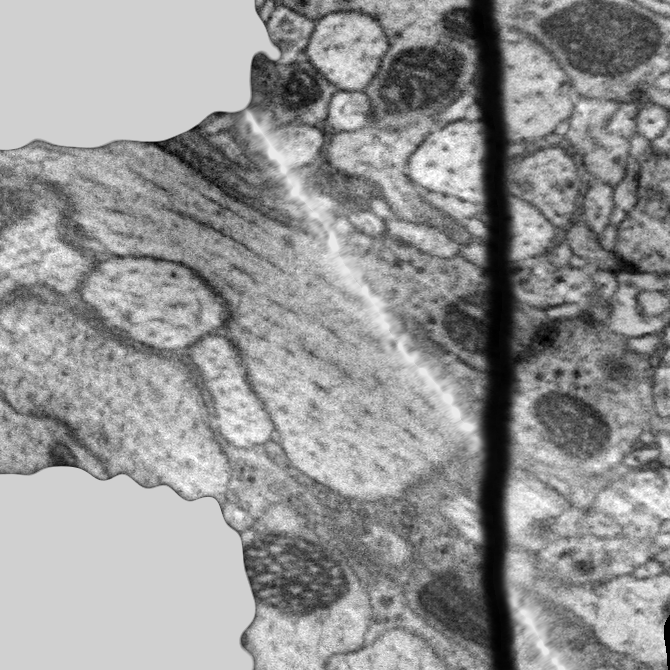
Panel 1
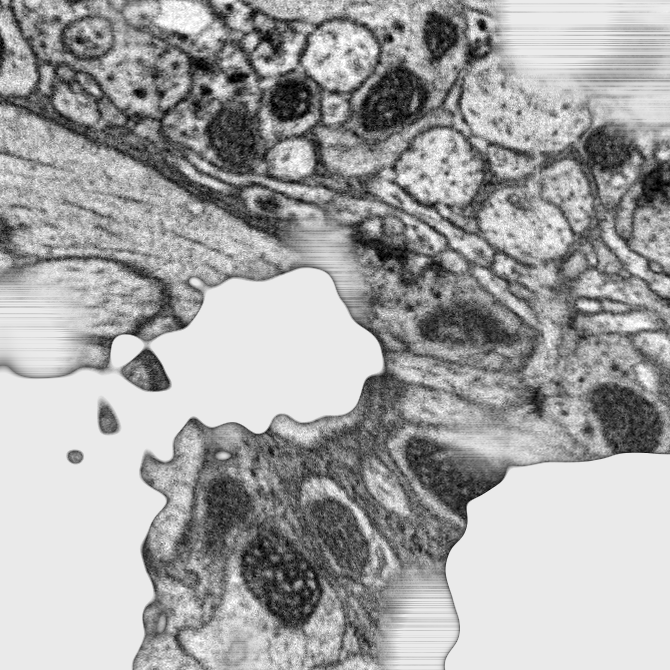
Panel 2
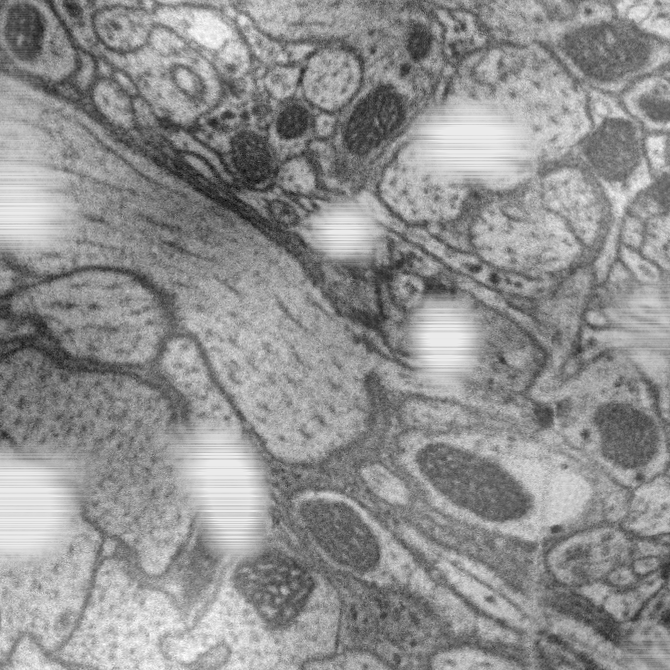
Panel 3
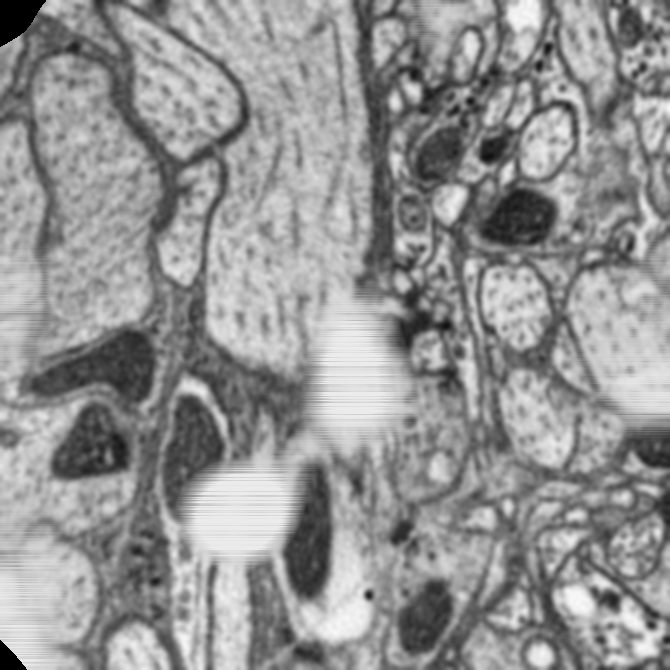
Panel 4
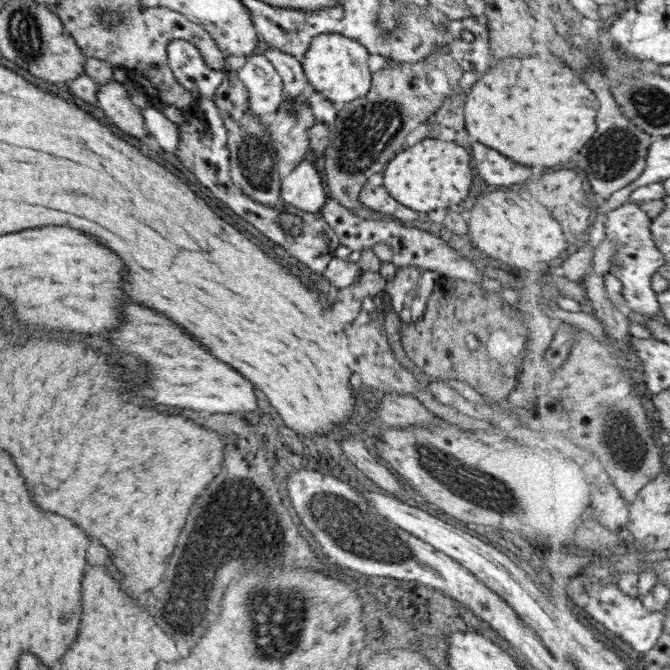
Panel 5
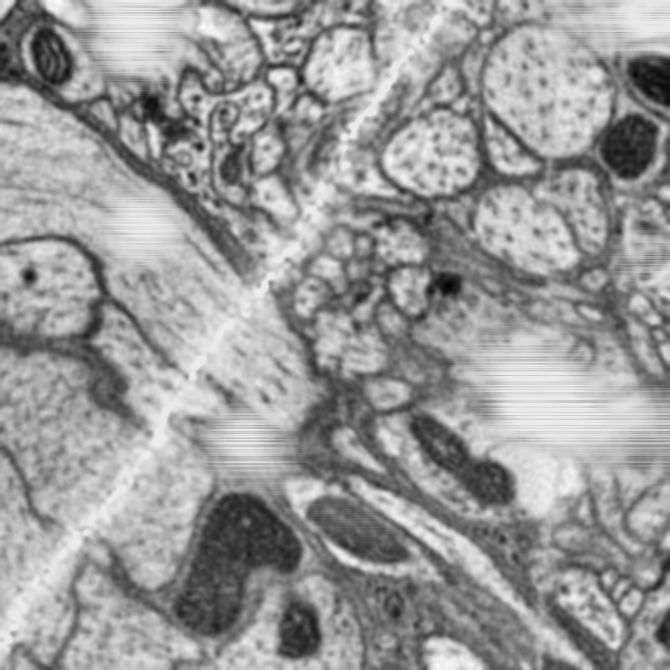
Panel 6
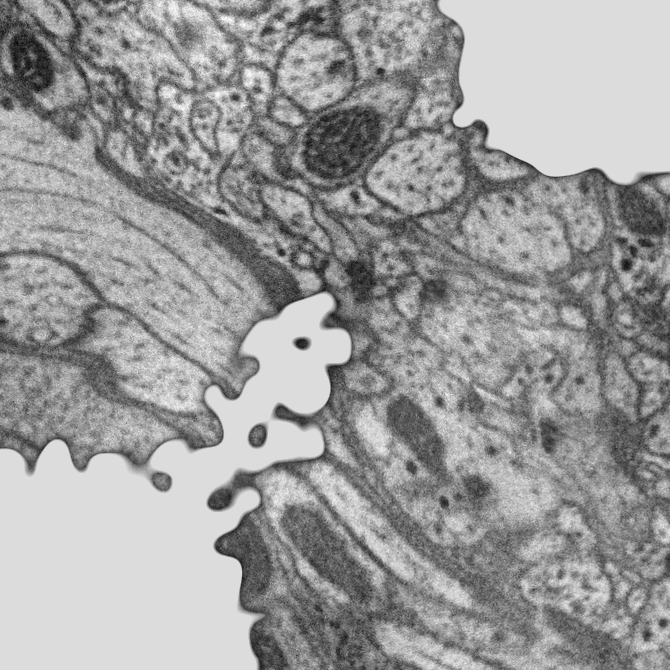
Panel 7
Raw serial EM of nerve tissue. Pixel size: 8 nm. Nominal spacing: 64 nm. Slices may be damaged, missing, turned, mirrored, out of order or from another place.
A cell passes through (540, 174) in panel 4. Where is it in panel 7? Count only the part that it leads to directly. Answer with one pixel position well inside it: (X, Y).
(314, 70)

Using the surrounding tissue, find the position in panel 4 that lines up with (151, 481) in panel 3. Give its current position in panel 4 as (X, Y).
(111, 277)

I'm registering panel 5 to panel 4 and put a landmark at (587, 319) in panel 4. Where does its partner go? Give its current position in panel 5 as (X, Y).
(491, 127)

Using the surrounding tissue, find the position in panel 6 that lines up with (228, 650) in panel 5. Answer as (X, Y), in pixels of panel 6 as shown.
(257, 641)

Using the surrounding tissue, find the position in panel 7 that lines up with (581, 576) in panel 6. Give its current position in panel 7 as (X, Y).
(585, 574)

